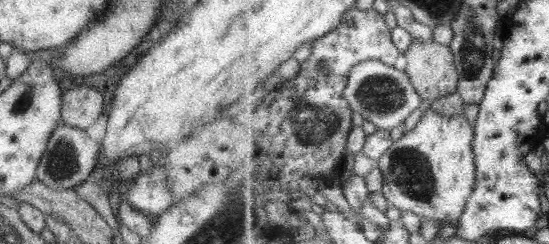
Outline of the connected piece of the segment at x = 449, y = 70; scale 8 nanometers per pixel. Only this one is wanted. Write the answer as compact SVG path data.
M413 39L404 56L407 61L404 71L411 76L422 99L432 103L457 93L459 69L450 46L436 40L425 43Z

